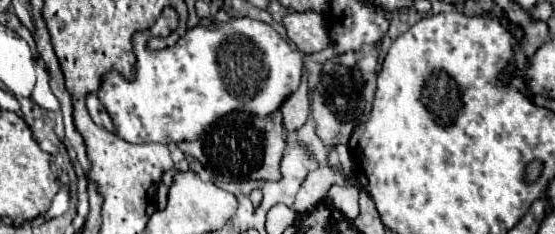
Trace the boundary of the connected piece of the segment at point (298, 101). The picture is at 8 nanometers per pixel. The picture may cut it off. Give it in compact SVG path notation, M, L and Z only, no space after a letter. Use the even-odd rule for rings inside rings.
M303 69L303 79L301 85L295 93L291 93L285 103L281 105L281 113L283 113L283 125L285 129L297 131L309 117L309 97L307 97L307 75L309 71Z

